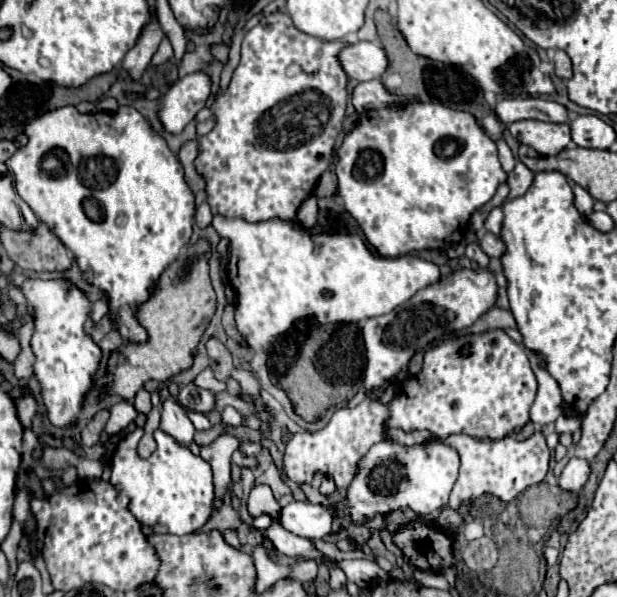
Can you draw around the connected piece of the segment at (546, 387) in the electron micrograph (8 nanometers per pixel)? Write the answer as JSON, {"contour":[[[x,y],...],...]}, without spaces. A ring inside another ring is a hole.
{"contour":[[[527,350],[527,358],[531,362],[531,368],[537,376],[539,382],[539,390],[537,390],[537,398],[531,406],[531,422],[537,428],[547,426],[549,422],[555,422],[561,414],[563,414],[563,394],[561,388],[557,384],[557,380],[547,372],[547,364],[545,358],[539,352]]]}

